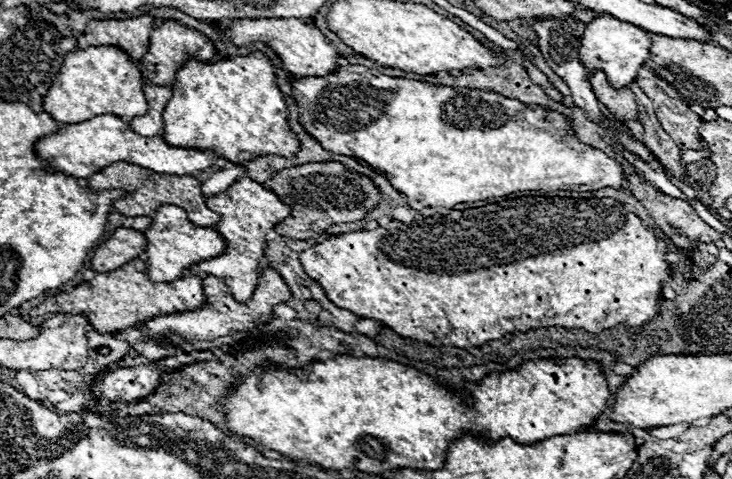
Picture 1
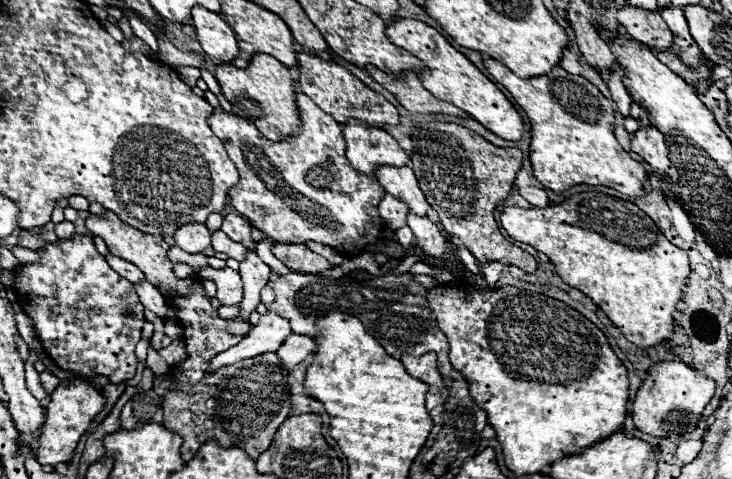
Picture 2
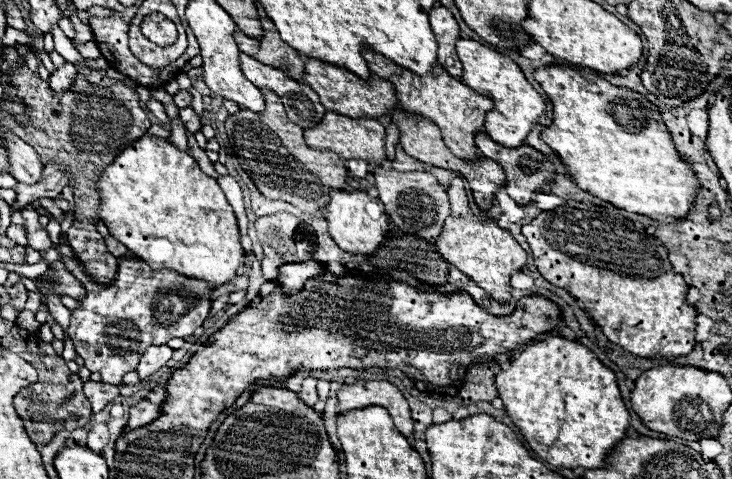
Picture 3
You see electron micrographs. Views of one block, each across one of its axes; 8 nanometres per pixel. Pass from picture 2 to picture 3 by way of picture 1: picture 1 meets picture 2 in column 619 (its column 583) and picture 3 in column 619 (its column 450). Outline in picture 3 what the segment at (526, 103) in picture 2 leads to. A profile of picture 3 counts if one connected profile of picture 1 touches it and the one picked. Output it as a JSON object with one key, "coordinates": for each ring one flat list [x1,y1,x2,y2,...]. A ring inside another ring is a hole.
{"coordinates":[[546,66,534,70,536,82,548,94,552,102,552,124,542,130,540,138,556,152,562,164,568,168,572,180,588,194,614,204,616,208,648,216,658,222,670,222,684,218,698,192,698,180,690,166,680,160,672,136,662,122,662,114,642,94,612,86,596,74,582,76,572,68]]}

